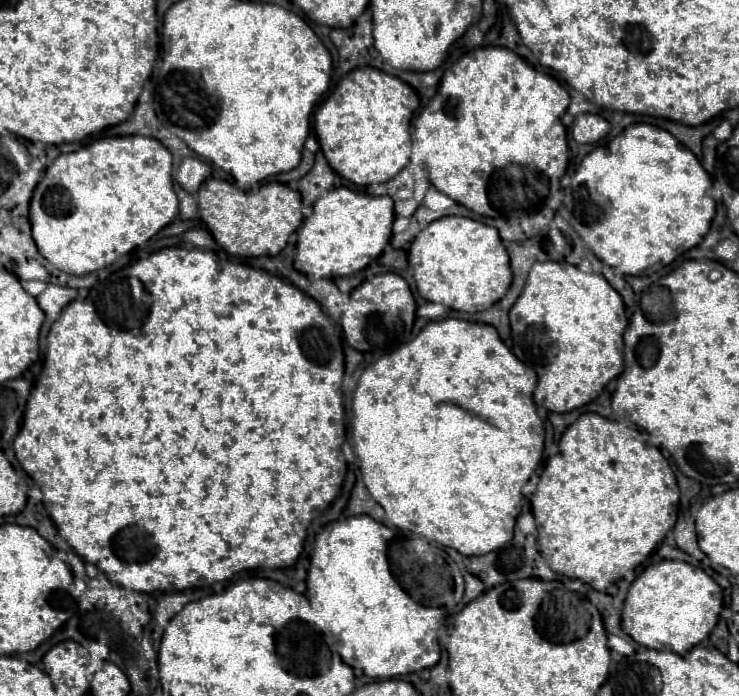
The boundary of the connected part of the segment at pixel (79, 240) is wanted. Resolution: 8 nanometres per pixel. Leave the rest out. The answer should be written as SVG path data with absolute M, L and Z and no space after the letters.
M108 136L108 138L94 140L92 144L86 144L76 152L60 154L46 168L46 178L40 182L40 186L36 188L36 192L30 200L32 238L36 242L36 248L38 248L40 256L50 266L54 266L56 270L60 270L64 274L88 274L88 272L94 272L98 268L111 265L114 260L121 257L128 257L133 249L147 242L154 234L157 234L162 228L171 223L178 215L178 212L178 196L172 188L172 158L170 158L170 152L158 140L146 138L146 136Z

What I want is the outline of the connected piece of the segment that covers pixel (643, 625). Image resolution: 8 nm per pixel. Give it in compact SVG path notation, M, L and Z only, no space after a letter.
M662 560L648 566L644 572L632 582L628 596L624 600L622 626L626 634L630 634L638 644L664 650L670 648L674 652L686 652L690 646L698 644L708 636L708 632L716 626L722 604L722 588L706 574L698 564L689 564L682 560Z

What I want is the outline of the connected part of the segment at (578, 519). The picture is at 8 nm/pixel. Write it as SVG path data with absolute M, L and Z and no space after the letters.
M586 412L562 434L560 452L548 460L530 502L536 516L538 542L550 568L564 576L584 580L596 590L606 590L608 584L634 570L662 544L666 532L676 522L678 498L674 472L660 448L598 412Z

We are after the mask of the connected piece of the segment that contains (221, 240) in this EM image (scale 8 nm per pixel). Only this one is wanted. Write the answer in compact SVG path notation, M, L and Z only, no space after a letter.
M208 178L196 192L200 216L206 220L214 240L232 254L276 256L288 242L290 234L298 228L302 214L302 196L298 190L282 182L266 182L258 190L248 192L228 180Z

